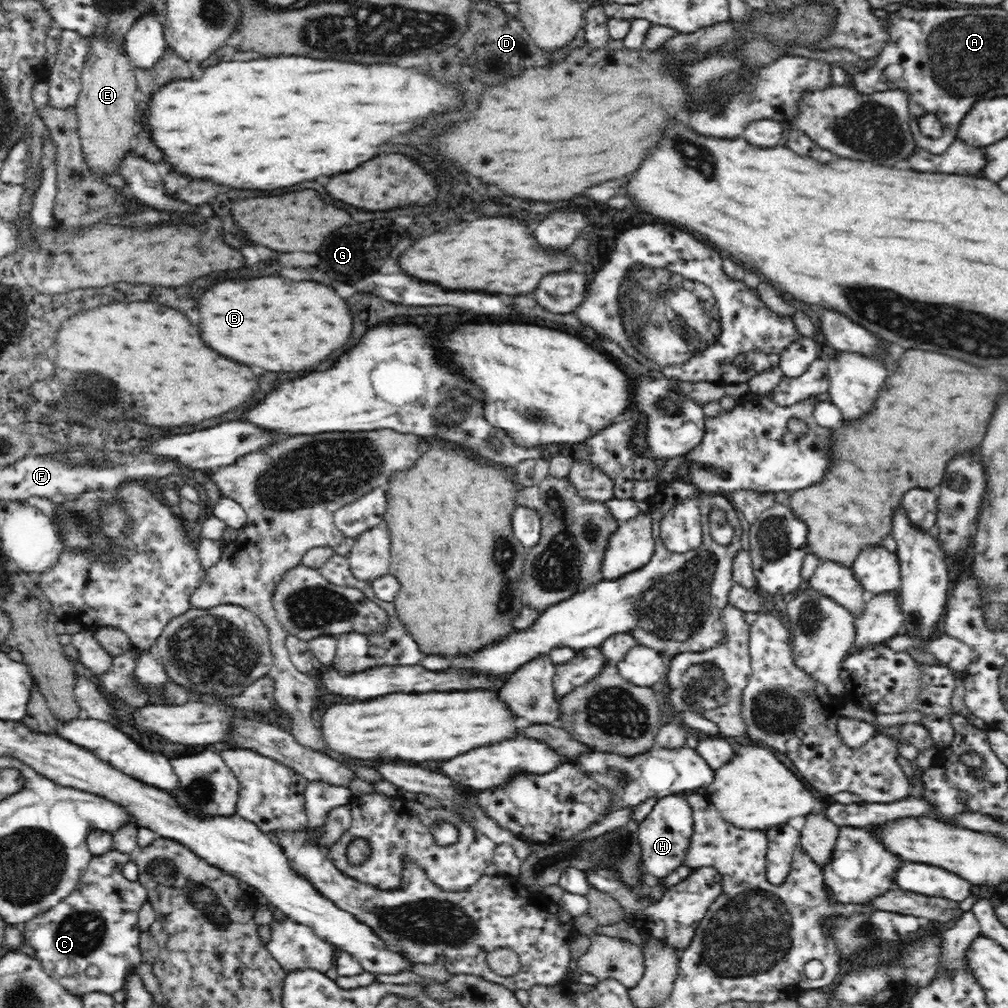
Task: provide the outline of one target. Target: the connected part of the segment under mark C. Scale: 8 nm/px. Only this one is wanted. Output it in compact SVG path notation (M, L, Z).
M114 848L94 855L78 888L72 894L44 914L21 925L24 928L24 938L34 948L34 956L42 962L43 969L72 996L81 998L94 992L112 995L123 990L127 970L143 961L139 949L142 931L139 928L138 913L148 901L148 889L140 881L131 881L122 875L122 868L129 860L129 853Z

